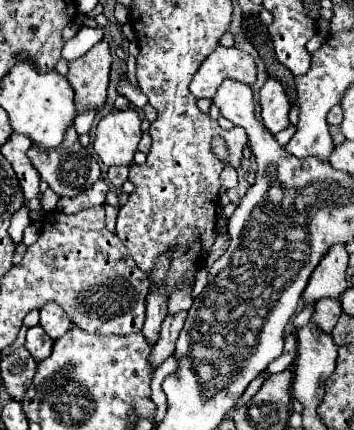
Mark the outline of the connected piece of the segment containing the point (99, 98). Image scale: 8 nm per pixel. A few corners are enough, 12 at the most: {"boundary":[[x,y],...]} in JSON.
{"boundary":[[105,40],[69,62],[77,112],[105,104],[111,50]]}

